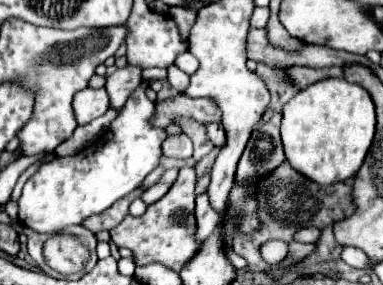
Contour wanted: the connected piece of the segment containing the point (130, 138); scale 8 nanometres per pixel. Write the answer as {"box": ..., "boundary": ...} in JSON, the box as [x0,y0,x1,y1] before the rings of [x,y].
{"box":[18,80,166,234],"boundary":[[[144,80],[130,94],[120,116],[110,124],[110,130],[106,130],[98,142],[74,156],[44,162],[36,174],[28,178],[18,200],[18,220],[24,226],[42,234],[54,234],[66,226],[82,224],[84,218],[104,212],[116,200],[138,188],[158,166],[166,132],[150,124],[150,118],[154,116],[154,102],[146,98],[146,88],[148,82]]]}

